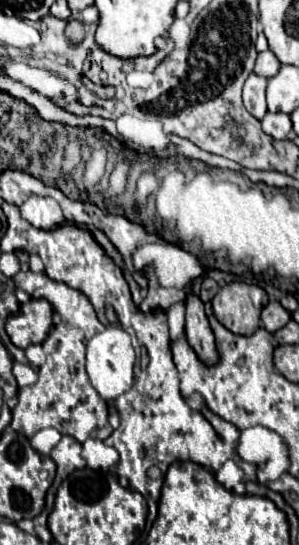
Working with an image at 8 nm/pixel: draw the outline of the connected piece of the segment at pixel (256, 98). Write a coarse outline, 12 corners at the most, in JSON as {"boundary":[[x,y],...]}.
{"boundary":[[250,74],[244,84],[246,110],[262,120],[266,78]]}

